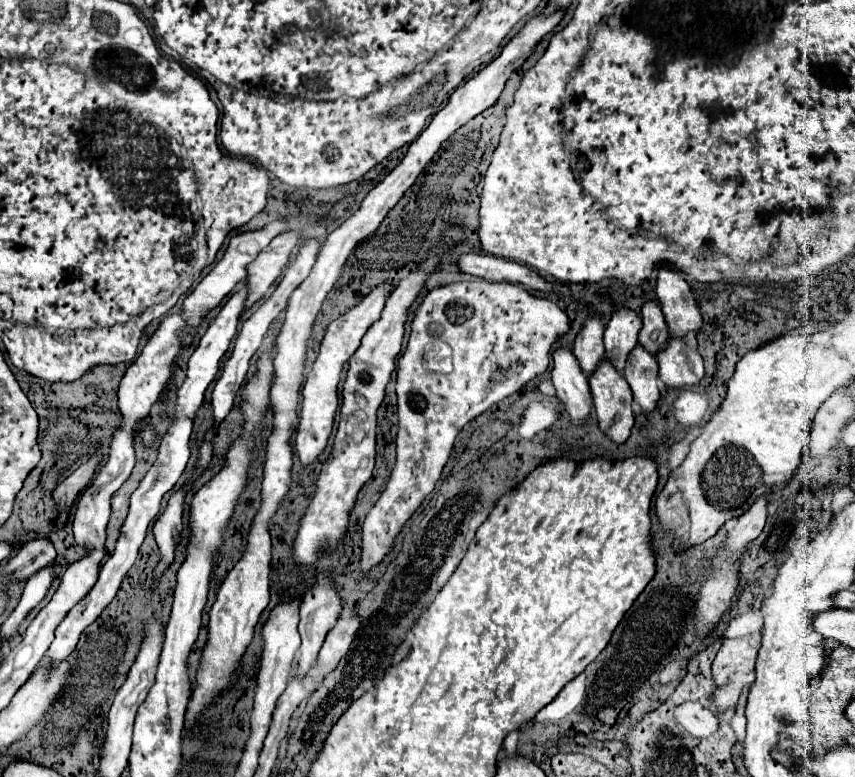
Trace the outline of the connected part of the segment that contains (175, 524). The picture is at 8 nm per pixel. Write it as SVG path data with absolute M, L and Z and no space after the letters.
M192 478L190 482L186 482L184 488L178 490L178 492L170 498L170 502L168 502L168 506L166 506L166 510L164 510L164 514L162 514L162 516L156 520L156 524L154 524L154 538L156 538L158 548L160 548L160 552L162 552L162 562L160 562L160 564L156 566L156 570L154 570L154 576L156 576L156 578L158 578L158 576L166 570L166 566L174 560L174 548L176 548L176 544L178 544L180 530L182 530L182 504L184 504L184 494L190 490L192 482L194 482L194 478Z

